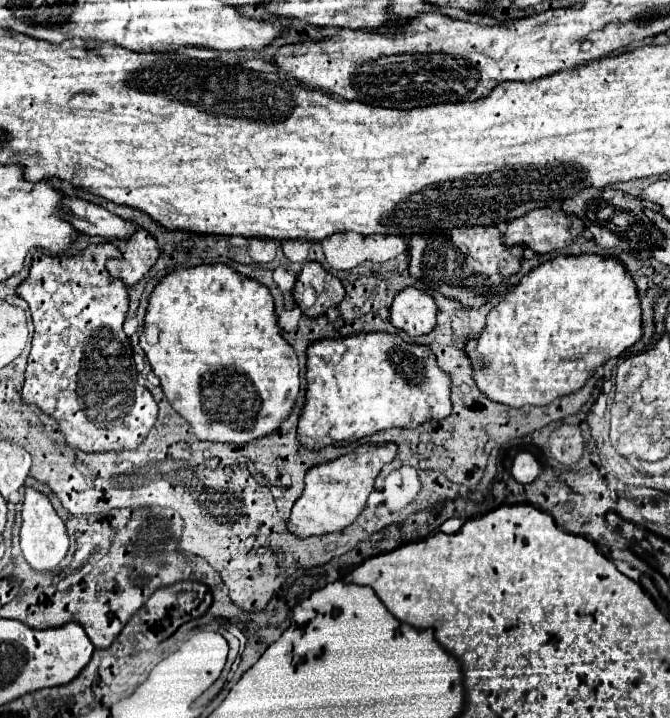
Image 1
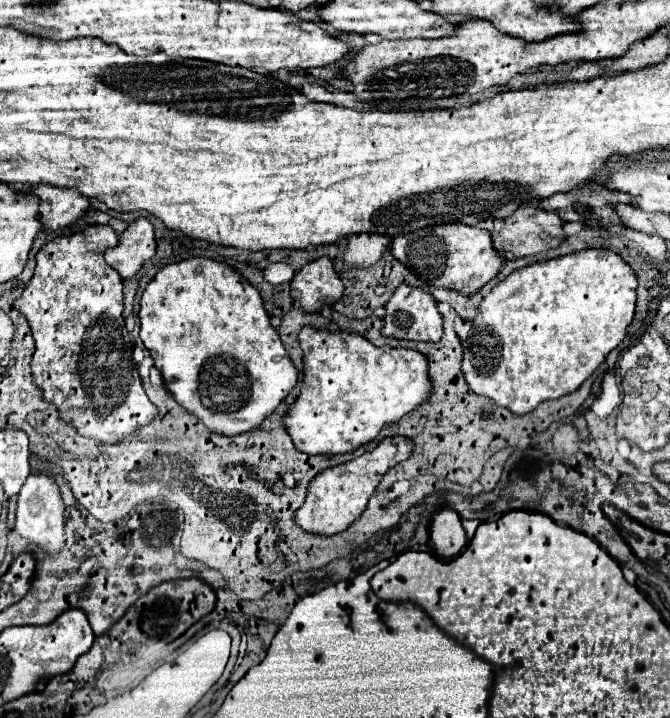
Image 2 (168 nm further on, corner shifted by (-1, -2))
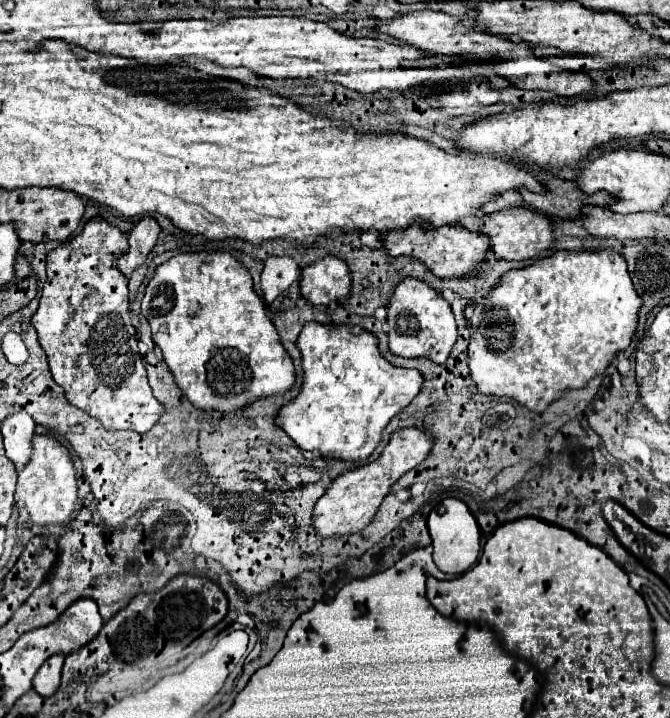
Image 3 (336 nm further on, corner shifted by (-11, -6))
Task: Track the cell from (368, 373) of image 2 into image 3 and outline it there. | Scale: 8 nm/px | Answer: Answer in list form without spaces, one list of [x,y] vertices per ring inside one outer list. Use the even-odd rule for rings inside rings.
[[[310,322],[298,336],[302,352],[304,382],[302,392],[278,414],[278,426],[296,442],[298,448],[316,452],[322,458],[366,460],[382,440],[388,422],[402,412],[420,392],[424,376],[416,368],[392,366],[378,350],[378,338],[360,326],[326,326]]]

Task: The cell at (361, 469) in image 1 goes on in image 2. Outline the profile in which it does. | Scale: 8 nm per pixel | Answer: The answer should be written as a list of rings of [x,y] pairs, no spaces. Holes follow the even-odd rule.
[[[394,434],[384,438],[372,452],[366,452],[350,462],[320,472],[308,486],[308,496],[304,506],[296,512],[298,526],[310,534],[320,534],[320,536],[344,532],[356,518],[362,516],[382,476],[392,466],[408,460],[410,454],[412,454],[412,442],[400,434]]]

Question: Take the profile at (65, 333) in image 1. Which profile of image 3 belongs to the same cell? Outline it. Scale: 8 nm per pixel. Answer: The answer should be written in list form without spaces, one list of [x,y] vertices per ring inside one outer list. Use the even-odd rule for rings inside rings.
[[[102,218],[86,222],[80,234],[68,238],[66,244],[48,254],[48,280],[42,288],[40,306],[32,316],[32,326],[36,328],[38,342],[48,356],[52,378],[64,388],[70,404],[100,420],[106,430],[134,430],[144,434],[162,418],[164,406],[156,400],[148,384],[146,368],[138,352],[136,330],[130,324],[128,280],[116,268],[118,256],[126,250],[128,238],[116,226]]]

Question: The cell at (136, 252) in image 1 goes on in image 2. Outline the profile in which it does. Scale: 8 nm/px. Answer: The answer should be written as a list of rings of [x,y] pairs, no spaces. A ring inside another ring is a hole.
[[[138,218],[120,234],[118,246],[106,250],[104,258],[122,278],[130,278],[154,254],[156,254],[154,226],[146,218]]]

